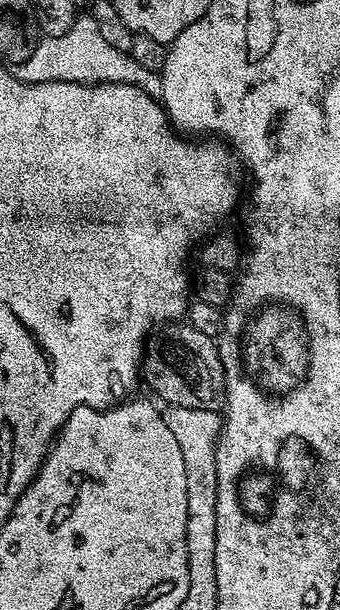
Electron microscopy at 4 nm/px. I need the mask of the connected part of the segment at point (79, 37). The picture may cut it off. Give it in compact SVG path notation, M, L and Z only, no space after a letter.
M90 16L77 17L70 32L62 32L62 36L41 37L30 60L18 67L18 77L22 82L81 82L87 86L97 86L100 82L121 82L142 88L142 92L153 96L162 92L159 73L142 68L131 53L118 52L118 48L113 48L100 35L98 24Z

